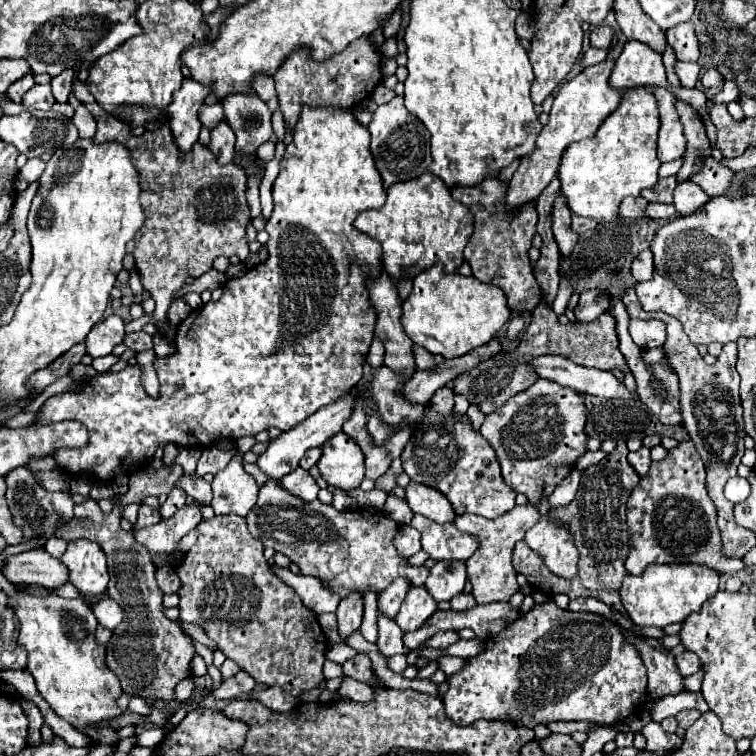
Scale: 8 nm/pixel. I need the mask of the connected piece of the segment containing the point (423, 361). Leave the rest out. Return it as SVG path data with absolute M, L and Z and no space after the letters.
M414 344L412 350L414 350L414 360L416 360L416 368L418 370L434 370L434 368L438 368L438 366L444 364L444 358L442 356L432 354L432 352L424 350L418 344Z

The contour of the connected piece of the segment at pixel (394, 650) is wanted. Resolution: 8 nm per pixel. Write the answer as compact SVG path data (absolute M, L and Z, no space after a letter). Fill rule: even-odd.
M378 612L378 648L384 656L394 656L394 654L402 654L402 652L410 652L404 642L402 642L402 630L398 630L398 626L382 612Z

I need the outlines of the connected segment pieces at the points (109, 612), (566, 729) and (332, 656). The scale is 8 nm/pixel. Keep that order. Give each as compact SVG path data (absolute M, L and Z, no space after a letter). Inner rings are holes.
M108 596L100 598L90 608L92 608L94 616L98 618L98 624L104 626L104 628L114 630L122 622L122 610L120 610L120 606L112 598L108 598Z
M550 722L546 724L550 728L550 732L564 732L564 734L572 734L574 730L588 730L588 722Z
M332 644L326 650L326 658L332 660L332 662L338 662L338 664L344 664L346 660L352 660L356 654L358 654L358 650L350 648L348 644Z

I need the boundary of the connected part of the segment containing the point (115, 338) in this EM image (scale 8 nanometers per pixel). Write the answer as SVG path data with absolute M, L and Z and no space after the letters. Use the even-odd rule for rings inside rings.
M112 314L106 320L98 322L98 326L94 326L94 330L90 330L90 334L86 338L86 346L88 346L86 352L92 358L108 356L108 354L112 354L114 346L122 344L122 338L124 338L124 320L116 314Z

